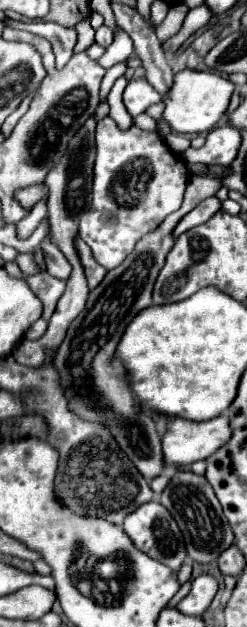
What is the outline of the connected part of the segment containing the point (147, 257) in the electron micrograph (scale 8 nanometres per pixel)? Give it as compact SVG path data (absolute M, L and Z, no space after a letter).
M210 166L208 176L206 174L192 176L188 182L182 206L176 212L172 212L172 216L166 216L166 220L160 224L158 230L144 236L136 244L134 252L120 266L116 266L114 270L108 270L104 280L90 292L84 312L76 316L76 320L72 320L54 362L62 376L62 386L66 388L70 408L80 418L104 422L114 434L114 438L118 440L120 448L128 454L128 458L136 464L140 474L144 474L148 480L160 476L166 468L162 458L162 448L160 448L160 434L156 432L156 424L150 416L136 414L132 390L128 388L128 384L124 384L124 380L120 380L120 372L124 372L124 368L120 368L120 364L112 364L112 356L116 356L118 342L126 326L132 322L132 318L152 304L152 288L154 288L156 276L164 266L164 258L168 250L174 244L174 238L172 238L174 226L202 200L218 192L218 188L222 186L220 172L224 172L224 168Z

